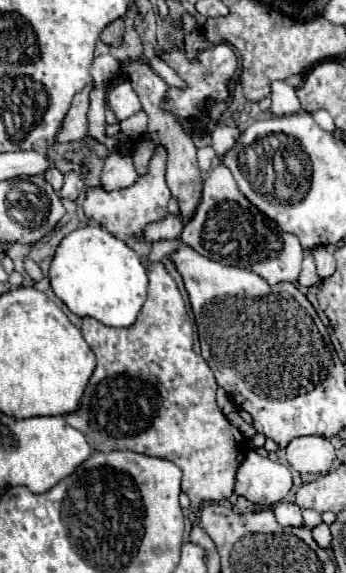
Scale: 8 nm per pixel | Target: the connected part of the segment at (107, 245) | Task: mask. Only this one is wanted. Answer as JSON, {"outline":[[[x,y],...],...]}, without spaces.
{"outline":[[[85,226],[61,240],[49,268],[55,296],[79,318],[95,318],[105,326],[129,328],[147,300],[147,274],[139,254],[101,226]]]}

